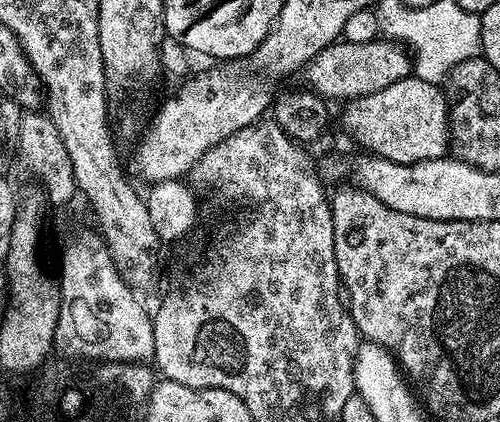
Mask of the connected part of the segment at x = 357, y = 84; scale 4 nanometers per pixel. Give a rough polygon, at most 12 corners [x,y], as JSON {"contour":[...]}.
{"contour":[[385,38],[338,40],[305,66],[318,97],[345,102],[410,75]]}

